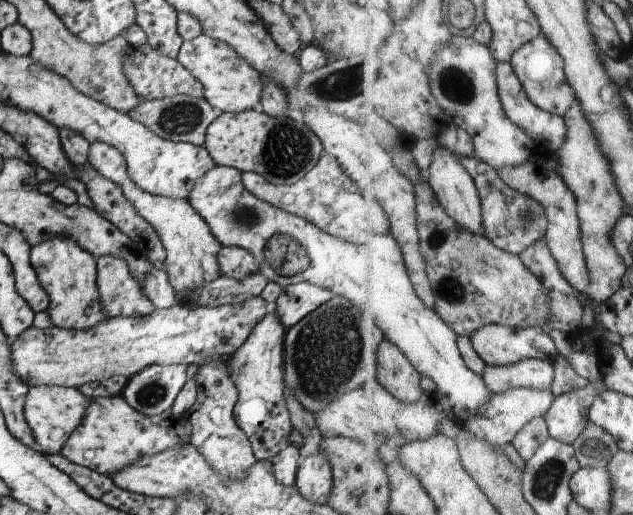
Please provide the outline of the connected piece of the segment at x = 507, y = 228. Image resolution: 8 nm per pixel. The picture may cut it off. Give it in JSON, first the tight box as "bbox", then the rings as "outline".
{"bbox":[463,156,551,254],"outline":[[[478,156],[463,157],[463,163],[469,168],[470,175],[476,179],[484,197],[486,235],[488,237],[500,248],[518,254],[522,254],[538,241],[546,240],[551,218],[543,202],[540,202],[534,195],[511,187],[502,178],[498,168]]]}

